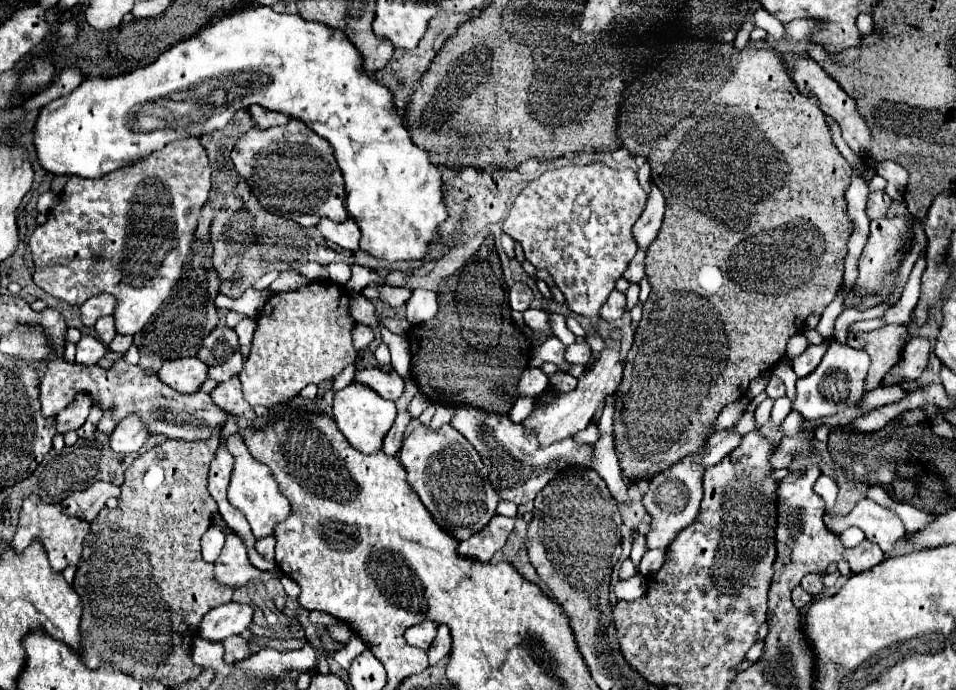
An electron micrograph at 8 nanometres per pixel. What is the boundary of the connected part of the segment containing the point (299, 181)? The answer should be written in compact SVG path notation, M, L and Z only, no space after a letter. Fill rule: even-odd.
M290 119L282 127L264 131L254 127L246 131L234 145L230 157L238 175L248 181L252 195L266 211L290 217L296 223L300 223L300 215L310 213L308 207L316 211L316 219L330 217L344 221L348 217L344 207L344 179L334 159L332 145L298 119ZM292 207L300 207L300 211L292 215Z

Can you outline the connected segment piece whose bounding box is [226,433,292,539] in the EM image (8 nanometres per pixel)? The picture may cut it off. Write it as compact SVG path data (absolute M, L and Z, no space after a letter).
M238 433L232 435L226 445L228 445L228 449L232 451L232 455L234 455L234 459L236 459L234 471L232 471L232 481L230 481L230 487L228 487L228 501L230 501L238 511L244 513L244 517L246 517L246 521L250 523L252 533L254 533L256 539L268 537L268 535L274 533L274 529L276 529L278 523L282 523L284 519L290 517L292 507L290 507L288 499L278 491L276 481L272 479L272 473L268 471L268 467L264 467L262 463L258 463L258 461L250 455L246 443L242 441L242 437L240 437Z

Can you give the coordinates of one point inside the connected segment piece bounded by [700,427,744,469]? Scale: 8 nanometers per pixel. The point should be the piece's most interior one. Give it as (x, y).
(721, 444)

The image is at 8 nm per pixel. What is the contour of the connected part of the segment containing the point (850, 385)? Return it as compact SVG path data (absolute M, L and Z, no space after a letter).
M830 341L828 351L826 351L822 363L814 369L814 373L804 379L798 379L796 401L792 403L792 409L796 409L802 417L806 417L810 421L836 415L844 409L858 409L862 397L866 395L868 367L870 367L870 357L866 351L854 349L846 343Z

